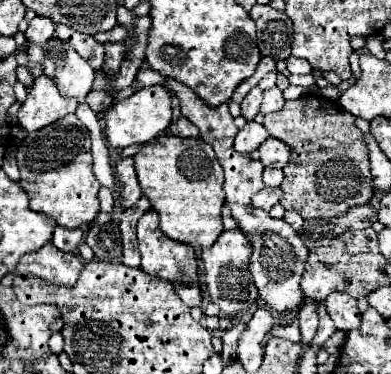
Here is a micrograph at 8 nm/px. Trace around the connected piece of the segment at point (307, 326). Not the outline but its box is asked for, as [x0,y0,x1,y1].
[299,298,319,344]

